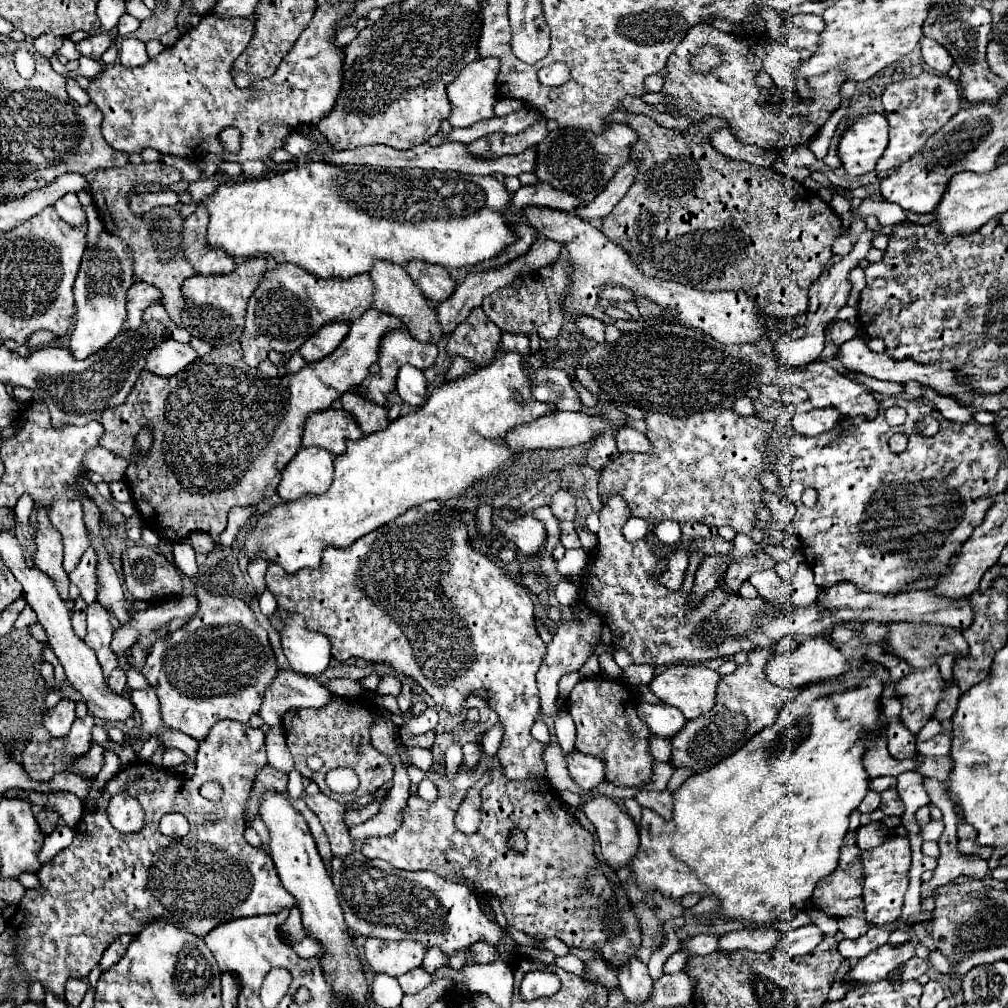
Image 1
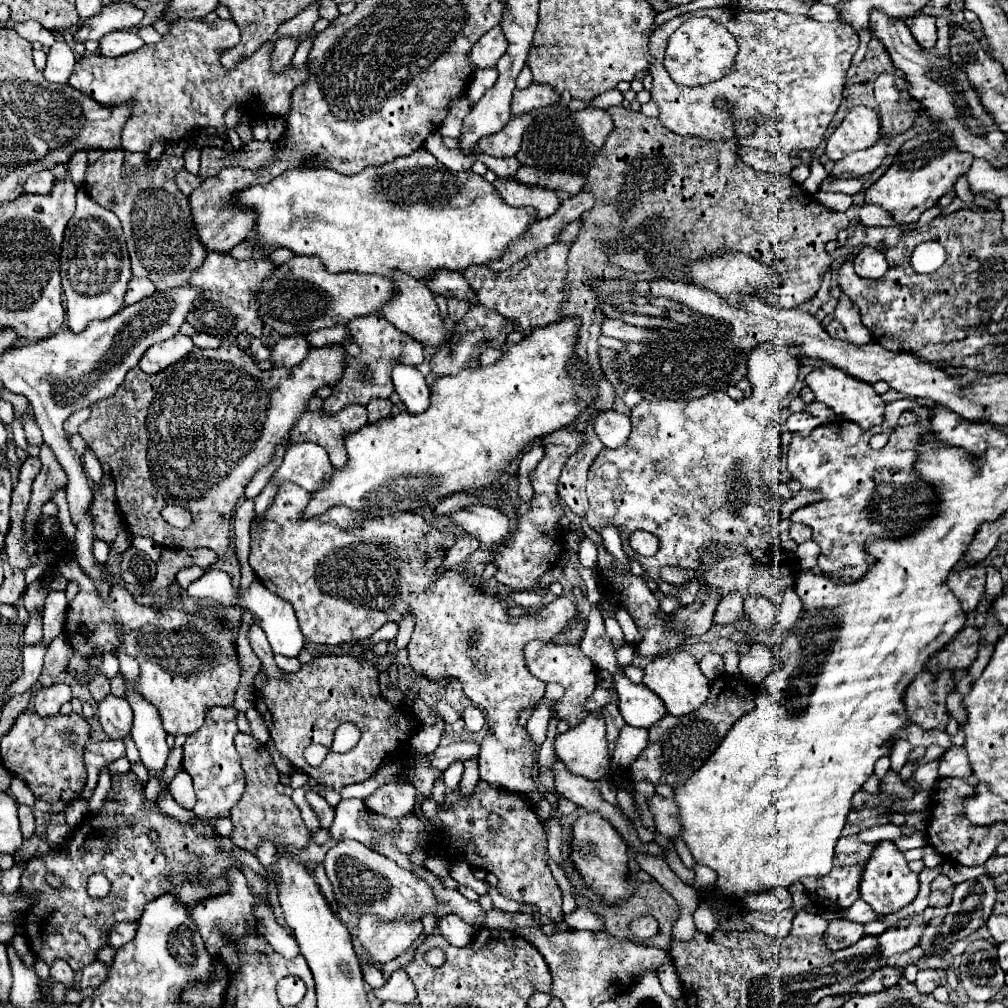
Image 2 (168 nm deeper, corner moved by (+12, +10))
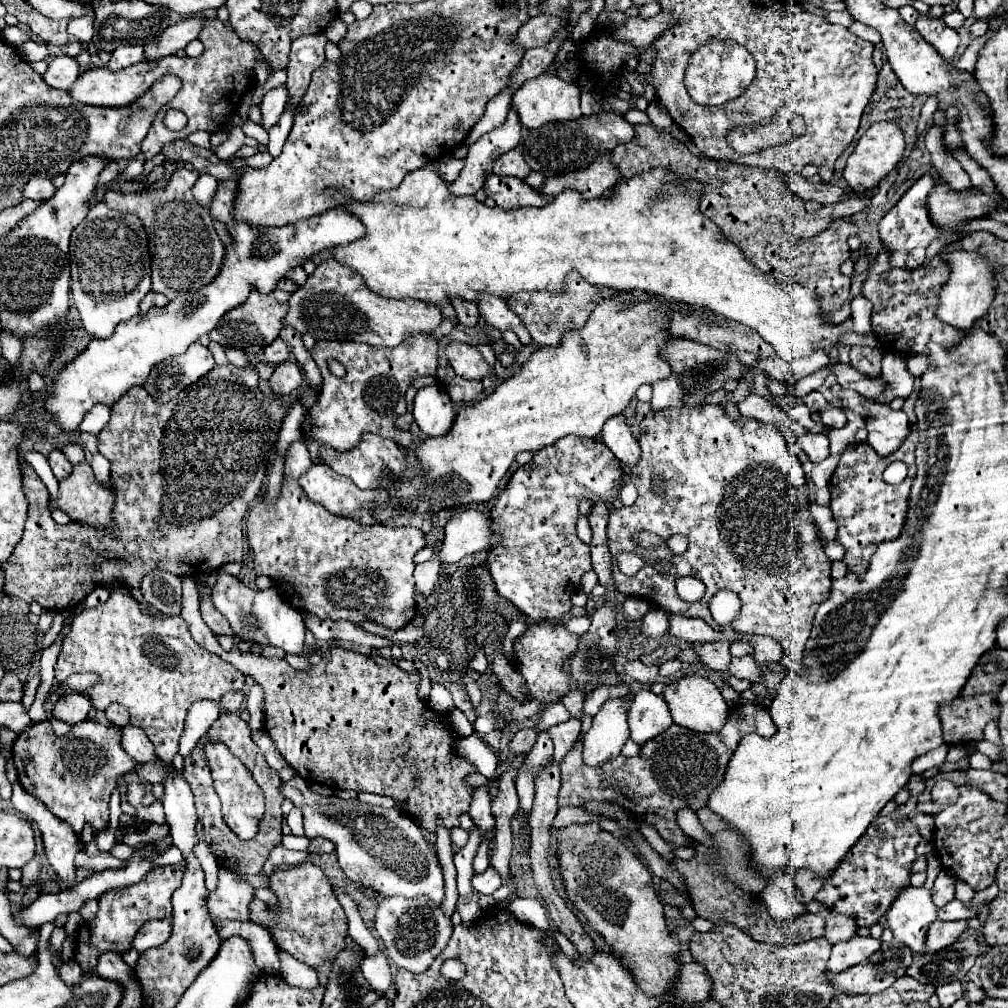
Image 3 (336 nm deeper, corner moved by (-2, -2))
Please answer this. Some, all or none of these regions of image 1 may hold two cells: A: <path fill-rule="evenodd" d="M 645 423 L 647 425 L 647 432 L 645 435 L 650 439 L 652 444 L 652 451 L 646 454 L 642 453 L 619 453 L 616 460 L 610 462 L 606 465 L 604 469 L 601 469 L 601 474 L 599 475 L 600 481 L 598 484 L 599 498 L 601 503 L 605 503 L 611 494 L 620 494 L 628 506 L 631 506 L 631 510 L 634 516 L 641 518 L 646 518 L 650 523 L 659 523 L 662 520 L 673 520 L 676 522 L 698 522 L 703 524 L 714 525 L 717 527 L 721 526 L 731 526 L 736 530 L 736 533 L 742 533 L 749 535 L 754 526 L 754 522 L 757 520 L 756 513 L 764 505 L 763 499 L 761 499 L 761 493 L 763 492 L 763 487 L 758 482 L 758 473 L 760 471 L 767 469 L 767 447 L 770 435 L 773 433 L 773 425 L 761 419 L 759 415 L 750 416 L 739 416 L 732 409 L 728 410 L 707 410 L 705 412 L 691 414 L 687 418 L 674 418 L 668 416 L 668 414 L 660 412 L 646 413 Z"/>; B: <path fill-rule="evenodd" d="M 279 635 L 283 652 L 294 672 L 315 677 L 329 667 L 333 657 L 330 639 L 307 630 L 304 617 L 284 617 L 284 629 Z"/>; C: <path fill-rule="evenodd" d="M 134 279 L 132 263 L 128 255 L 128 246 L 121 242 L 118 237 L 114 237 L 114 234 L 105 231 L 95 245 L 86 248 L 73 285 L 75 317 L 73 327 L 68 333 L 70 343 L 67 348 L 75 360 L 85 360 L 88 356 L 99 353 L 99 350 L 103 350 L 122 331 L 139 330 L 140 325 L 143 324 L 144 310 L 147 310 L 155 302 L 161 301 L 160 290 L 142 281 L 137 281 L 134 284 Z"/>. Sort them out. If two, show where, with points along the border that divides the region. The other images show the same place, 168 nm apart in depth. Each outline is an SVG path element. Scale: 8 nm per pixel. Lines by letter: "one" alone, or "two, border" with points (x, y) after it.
A: one
B: one
C: two, border (133, 283), (125, 293), (126, 312), (122, 322), (123, 330)

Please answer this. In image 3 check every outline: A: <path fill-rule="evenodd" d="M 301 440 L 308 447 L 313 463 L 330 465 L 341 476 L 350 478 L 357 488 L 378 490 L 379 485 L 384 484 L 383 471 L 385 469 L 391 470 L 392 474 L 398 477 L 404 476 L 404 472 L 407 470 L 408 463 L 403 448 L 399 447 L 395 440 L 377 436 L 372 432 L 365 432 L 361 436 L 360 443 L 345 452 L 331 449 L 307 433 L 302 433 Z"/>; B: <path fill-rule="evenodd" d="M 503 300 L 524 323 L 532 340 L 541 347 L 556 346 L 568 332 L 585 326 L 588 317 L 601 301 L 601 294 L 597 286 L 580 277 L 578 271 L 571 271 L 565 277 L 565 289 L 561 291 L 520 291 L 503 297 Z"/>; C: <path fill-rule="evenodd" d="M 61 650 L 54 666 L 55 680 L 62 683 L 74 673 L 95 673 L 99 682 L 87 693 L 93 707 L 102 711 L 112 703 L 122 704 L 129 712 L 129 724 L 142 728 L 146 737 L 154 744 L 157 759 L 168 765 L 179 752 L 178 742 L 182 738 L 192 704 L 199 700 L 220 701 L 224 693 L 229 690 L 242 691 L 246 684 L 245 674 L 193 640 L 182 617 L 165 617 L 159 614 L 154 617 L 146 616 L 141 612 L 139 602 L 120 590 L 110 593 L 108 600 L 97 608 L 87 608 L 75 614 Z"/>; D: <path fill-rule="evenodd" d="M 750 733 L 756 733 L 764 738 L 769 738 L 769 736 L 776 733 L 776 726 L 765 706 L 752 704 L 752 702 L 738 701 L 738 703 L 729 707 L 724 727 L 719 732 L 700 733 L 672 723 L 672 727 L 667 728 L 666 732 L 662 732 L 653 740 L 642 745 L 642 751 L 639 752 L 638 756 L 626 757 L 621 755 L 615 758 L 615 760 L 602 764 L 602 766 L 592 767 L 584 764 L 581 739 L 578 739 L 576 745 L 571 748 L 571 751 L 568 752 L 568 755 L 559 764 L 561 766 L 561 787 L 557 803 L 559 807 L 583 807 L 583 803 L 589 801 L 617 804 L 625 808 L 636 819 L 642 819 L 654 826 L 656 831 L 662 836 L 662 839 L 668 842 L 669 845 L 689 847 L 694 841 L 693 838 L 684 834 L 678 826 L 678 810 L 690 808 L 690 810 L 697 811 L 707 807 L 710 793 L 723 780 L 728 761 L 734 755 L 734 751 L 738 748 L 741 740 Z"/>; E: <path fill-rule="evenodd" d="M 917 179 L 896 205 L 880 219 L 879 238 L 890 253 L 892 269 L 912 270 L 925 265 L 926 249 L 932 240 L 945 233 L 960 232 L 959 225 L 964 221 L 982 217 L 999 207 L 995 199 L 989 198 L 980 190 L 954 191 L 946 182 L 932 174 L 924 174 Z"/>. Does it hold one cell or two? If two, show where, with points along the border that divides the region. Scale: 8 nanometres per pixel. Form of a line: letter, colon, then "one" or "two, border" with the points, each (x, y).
A: one
B: one
C: one
D: one
E: two, border (940, 180), (929, 192), (926, 203), (929, 217), (943, 233)

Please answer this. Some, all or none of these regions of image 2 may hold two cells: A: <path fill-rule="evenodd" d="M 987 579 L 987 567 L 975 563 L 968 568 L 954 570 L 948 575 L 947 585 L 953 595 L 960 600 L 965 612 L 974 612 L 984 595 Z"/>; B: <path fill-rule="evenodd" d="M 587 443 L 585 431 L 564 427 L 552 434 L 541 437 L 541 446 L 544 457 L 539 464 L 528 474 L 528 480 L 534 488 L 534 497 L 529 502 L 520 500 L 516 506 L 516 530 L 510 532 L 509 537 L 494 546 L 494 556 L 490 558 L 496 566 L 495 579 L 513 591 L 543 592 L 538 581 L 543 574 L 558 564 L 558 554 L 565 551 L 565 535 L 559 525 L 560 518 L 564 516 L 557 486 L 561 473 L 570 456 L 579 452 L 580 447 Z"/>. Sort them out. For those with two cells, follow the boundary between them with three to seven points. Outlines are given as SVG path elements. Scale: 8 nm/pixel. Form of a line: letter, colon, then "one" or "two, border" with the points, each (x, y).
A: one
B: one

